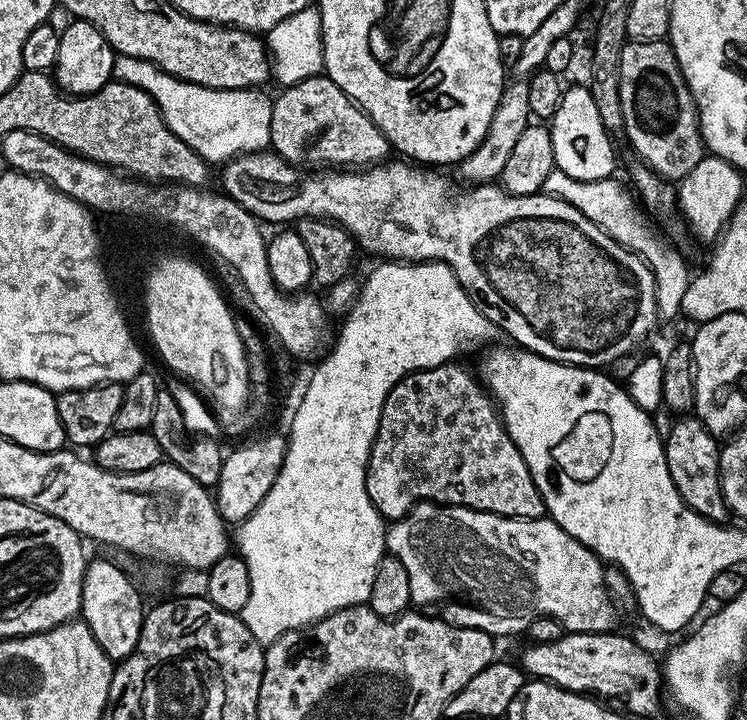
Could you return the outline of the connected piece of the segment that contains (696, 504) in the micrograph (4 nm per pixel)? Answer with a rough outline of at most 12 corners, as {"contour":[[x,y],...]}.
{"contour":[[695,416],[673,421],[667,470],[688,508],[730,513],[720,446]]}

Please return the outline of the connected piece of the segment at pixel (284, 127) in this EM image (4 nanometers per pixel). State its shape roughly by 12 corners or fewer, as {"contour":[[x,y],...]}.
{"contour":[[328,75],[272,100],[289,164],[360,170],[388,139]]}

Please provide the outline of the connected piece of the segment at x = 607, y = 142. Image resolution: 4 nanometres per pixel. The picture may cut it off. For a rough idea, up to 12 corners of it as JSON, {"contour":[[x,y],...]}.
{"contour":[[569,87],[550,121],[556,168],[595,185],[616,168],[613,137]]}

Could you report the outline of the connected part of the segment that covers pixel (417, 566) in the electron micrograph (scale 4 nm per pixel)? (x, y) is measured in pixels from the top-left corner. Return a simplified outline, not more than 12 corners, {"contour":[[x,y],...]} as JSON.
{"contour":[[435,502],[386,528],[412,604],[493,638],[610,632],[605,565],[551,518]]}

